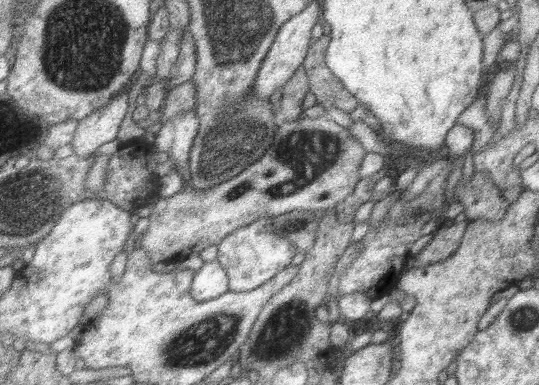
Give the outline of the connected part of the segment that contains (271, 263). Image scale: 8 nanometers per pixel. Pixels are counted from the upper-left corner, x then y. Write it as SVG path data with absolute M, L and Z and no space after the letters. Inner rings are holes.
M267 216L263 220L255 220L239 232L233 232L219 244L219 262L227 268L231 278L231 292L253 292L267 284L271 278L279 276L285 268L291 268L293 258L299 254L299 248L291 242L289 236L281 236L275 232L273 218Z

